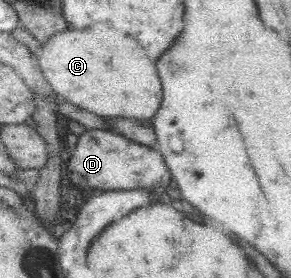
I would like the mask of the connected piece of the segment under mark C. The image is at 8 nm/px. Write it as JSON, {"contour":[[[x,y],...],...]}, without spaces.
{"contour":[[[92,23],[86,29],[66,29],[52,34],[41,44],[37,64],[41,74],[56,96],[80,109],[100,117],[123,117],[149,120],[162,100],[160,81],[154,63],[148,61],[142,47],[122,31],[112,29],[108,23]]]}

